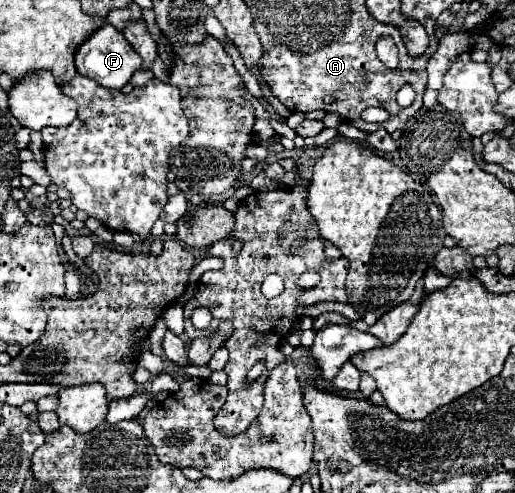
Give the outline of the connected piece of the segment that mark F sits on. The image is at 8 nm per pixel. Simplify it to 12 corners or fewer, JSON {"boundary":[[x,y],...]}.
{"boundary":[[110,23],[74,55],[78,73],[122,89],[140,55]]}

